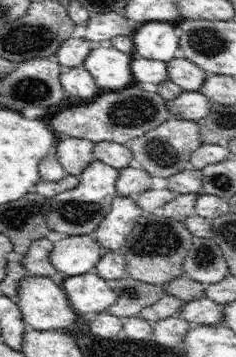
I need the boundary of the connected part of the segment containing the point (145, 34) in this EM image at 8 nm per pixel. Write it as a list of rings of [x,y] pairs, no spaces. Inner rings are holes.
[[[149,22],[133,33],[134,49],[145,59],[167,63],[179,47],[178,25],[171,22]]]

